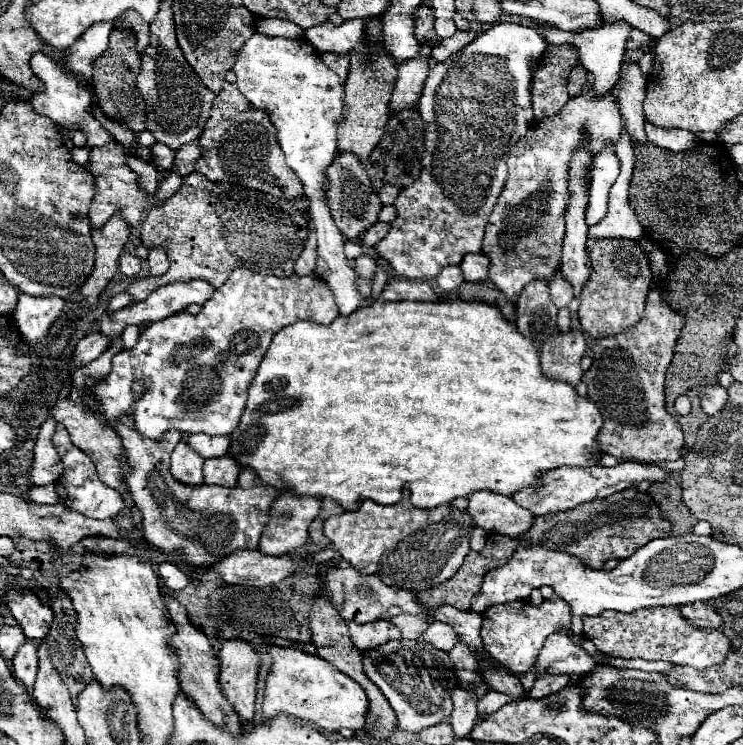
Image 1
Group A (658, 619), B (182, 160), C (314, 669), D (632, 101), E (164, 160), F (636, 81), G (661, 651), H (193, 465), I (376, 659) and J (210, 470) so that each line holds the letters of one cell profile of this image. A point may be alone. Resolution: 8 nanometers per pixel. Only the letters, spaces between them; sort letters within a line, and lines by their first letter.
A G
B
C
D F
E
H
I
J

